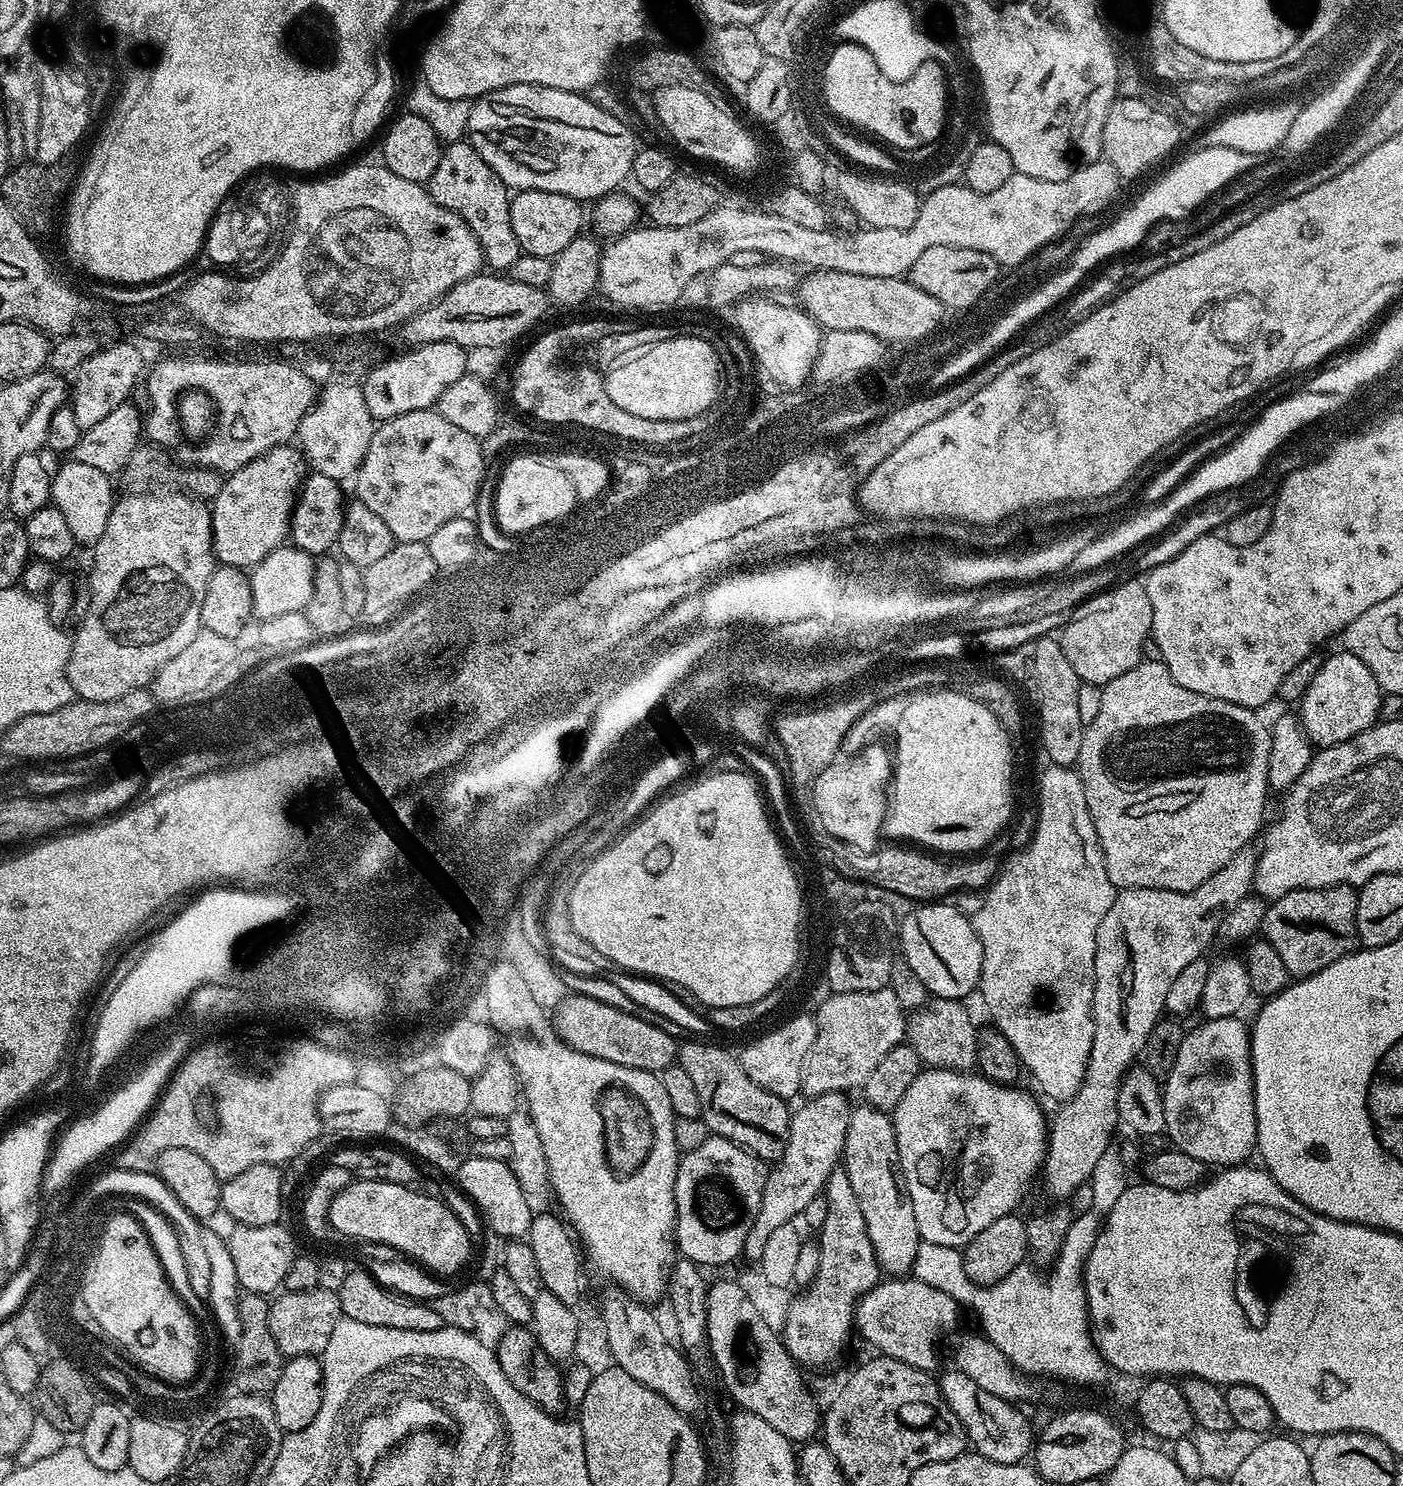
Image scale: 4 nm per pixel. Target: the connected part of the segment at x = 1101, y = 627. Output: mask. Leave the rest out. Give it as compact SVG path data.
M1139 579L1119 584L1099 592L1098 595L1092 596L1077 608L1072 609L1066 623L1059 629L1058 639L1066 656L1066 662L1070 662L1070 666L1074 668L1074 674L1085 684L1097 686L1109 684L1114 678L1118 678L1118 674L1126 674L1126 670L1140 663L1145 655L1144 643L1146 645L1149 643L1152 630L1150 600Z

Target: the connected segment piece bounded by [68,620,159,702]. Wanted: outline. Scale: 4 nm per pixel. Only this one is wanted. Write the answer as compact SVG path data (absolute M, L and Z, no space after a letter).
M81 620L74 632L72 643L72 659L68 665L68 680L72 684L72 691L79 699L90 702L110 702L111 700L123 700L126 694L130 694L139 688L148 688L156 679L159 671L148 666L140 668L136 666L138 660L136 650L128 648L124 644L116 646L116 634L94 634L86 630L86 622Z

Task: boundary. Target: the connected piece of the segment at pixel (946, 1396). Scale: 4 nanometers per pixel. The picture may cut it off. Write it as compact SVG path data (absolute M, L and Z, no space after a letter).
M949 1370L944 1377L941 1375L938 1383L946 1406L950 1406L958 1422L962 1422L967 1443L980 1455L990 1458L990 1462L1019 1464L1027 1452L1029 1455L1033 1451L1034 1432L1032 1436L1027 1418L1016 1409L1019 1407L1013 1401L994 1398L994 1394L982 1390L982 1386L966 1378L966 1374L955 1370Z

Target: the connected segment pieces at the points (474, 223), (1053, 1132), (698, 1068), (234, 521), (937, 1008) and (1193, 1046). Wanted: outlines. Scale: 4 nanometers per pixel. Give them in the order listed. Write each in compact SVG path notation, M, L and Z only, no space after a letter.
M464 138L445 143L438 167L426 182L426 187L439 204L456 212L470 226L489 269L512 269L522 255L518 238L514 238L514 226L510 226L512 196L508 185L489 166L479 149Z
M1249 846L1247 848L1243 848L1242 850L1238 850L1238 854L1234 854L1234 858L1230 858L1230 862L1226 862L1226 866L1222 866L1222 870L1218 870L1214 874L1210 874L1210 878L1206 878L1206 882L1202 882L1202 886L1198 886L1194 890L1190 890L1189 892L1175 892L1174 890L1158 890L1157 888L1122 888L1117 891L1116 897L1114 898L1114 906L1110 906L1110 910L1106 910L1106 918L1102 918L1102 923L1098 925L1098 930L1096 931L1096 949L1094 950L1094 970L1096 971L1096 981L1094 982L1094 990L1092 991L1092 1021L1094 1022L1094 1046L1090 1046L1090 1058L1088 1059L1088 1065L1086 1066L1086 1074L1084 1075L1084 1081L1082 1082L1082 1086L1079 1090L1074 1094L1074 1098L1070 1098L1069 1100L1063 1101L1059 1105L1060 1108L1056 1112L1056 1117L1051 1117L1050 1127L1048 1129L1048 1151L1044 1157L1044 1163L1042 1165L1042 1180L1044 1176L1044 1186L1048 1190L1049 1194L1053 1197L1051 1198L1056 1202L1064 1202L1069 1199L1069 1197L1074 1194L1074 1190L1078 1188L1078 1186L1082 1186L1083 1184L1089 1183L1091 1181L1092 1175L1094 1174L1094 1166L1098 1164L1099 1159L1102 1158L1102 1154L1106 1152L1106 1150L1110 1147L1113 1147L1114 1141L1112 1141L1112 1135L1115 1134L1116 1128L1118 1129L1118 1121L1116 1119L1116 1094L1118 1092L1118 1085L1120 1085L1120 1079L1123 1076L1124 1072L1128 1070L1133 1065L1135 1060L1132 1060L1141 1055L1143 1053L1144 1047L1146 1046L1146 1038L1150 1038L1150 1030L1154 1030L1154 1026L1156 1025L1157 1020L1161 1019L1162 1011L1164 1009L1164 1002L1166 1000L1166 990L1170 990L1170 982L1174 982L1174 978L1178 978L1179 972L1184 969L1184 967L1195 960L1201 959L1204 947L1207 946L1208 943L1211 942L1212 936L1214 940L1214 935L1217 933L1217 930L1220 927L1220 923L1222 922L1222 918L1227 914L1236 903L1242 899L1244 895L1249 891L1250 885L1252 883L1252 873L1256 870L1256 857L1258 855L1257 849L1255 847Z
M688 1038L678 1048L678 1067L686 1070L686 1075L694 1082L694 1091L698 1094L700 1103L699 1119L704 1121L709 1133L713 1136L721 1136L730 1142L734 1142L740 1148L751 1152L757 1160L775 1162L786 1150L788 1141L788 1122L790 1119L790 1108L787 1108L785 1097L770 1094L770 1090L762 1090L756 1082L742 1070L739 1059L732 1056L724 1048L716 1044L703 1044L700 1038Z
M286 443L271 448L224 480L222 490L210 500L212 548L223 567L251 570L289 539L296 497L309 472L304 453Z
M929 999L905 1021L905 1039L927 1067L971 1071L977 1065L977 1035L972 1018L961 1000Z
M1236 1016L1205 1019L1196 1029L1185 1031L1182 1046L1178 1046L1178 1058L1174 1058L1174 1066L1168 1071L1168 1075L1162 1084L1164 1093L1164 1113L1166 1122L1164 1132L1169 1136L1171 1147L1177 1148L1179 1152L1190 1154L1190 1158L1198 1158L1205 1166L1240 1166L1245 1163L1248 1155L1256 1152L1256 1111L1254 1110L1254 1098L1256 1092L1252 1088L1252 1041L1250 1039L1250 1028L1247 1023L1243 1024Z

